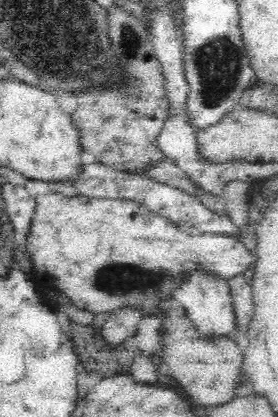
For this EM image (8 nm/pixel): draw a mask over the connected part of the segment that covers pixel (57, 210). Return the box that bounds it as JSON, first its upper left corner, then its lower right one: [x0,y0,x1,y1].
[25,190,258,319]

